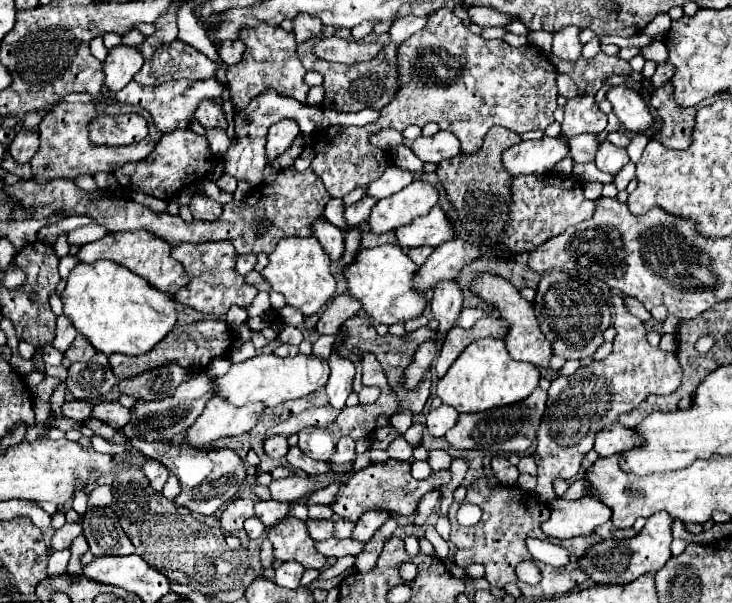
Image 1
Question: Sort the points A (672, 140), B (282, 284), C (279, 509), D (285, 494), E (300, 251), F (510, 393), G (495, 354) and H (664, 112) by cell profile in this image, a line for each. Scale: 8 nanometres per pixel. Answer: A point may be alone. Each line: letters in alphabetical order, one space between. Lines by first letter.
A H
B E
C
D
F G

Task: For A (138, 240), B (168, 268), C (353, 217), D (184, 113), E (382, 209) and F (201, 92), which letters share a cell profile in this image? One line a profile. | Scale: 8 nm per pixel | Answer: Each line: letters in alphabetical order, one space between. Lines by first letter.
A B
C
D F
E

